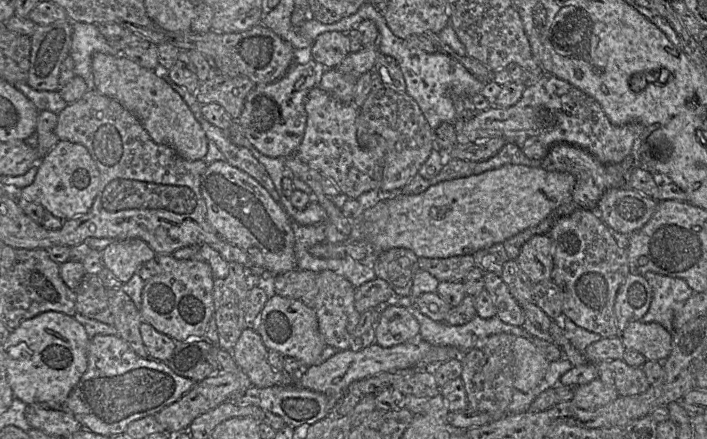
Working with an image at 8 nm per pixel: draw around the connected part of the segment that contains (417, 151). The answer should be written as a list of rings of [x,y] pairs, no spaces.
[[[370,93],[359,108],[356,120],[357,140],[363,148],[377,145],[377,135],[387,142],[381,191],[402,189],[419,171],[435,149],[435,133],[418,104],[407,93]]]

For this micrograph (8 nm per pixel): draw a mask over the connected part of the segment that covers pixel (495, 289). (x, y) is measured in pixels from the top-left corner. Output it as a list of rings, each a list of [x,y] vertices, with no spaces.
[[[494,272],[484,273],[484,283],[496,307],[496,315],[511,325],[522,326],[526,320],[523,308],[512,296],[501,276]]]

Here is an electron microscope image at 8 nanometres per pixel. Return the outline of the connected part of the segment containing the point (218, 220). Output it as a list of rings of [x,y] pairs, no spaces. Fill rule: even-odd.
[[[226,161],[213,162],[202,176],[201,194],[205,201],[206,219],[220,238],[246,251],[256,265],[272,274],[282,274],[297,268],[290,216],[253,177]]]

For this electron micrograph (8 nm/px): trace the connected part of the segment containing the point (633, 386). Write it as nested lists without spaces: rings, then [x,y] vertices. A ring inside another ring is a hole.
[[[624,359],[603,360],[596,365],[598,378],[613,385],[620,396],[644,393],[651,385],[641,367],[631,366]]]

